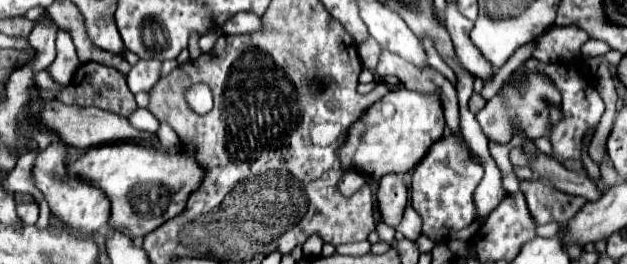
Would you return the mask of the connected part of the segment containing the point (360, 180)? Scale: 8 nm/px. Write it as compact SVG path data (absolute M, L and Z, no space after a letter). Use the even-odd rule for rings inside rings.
M346 171L344 173L344 177L340 179L340 185L338 185L338 189L340 189L340 193L344 195L344 197L352 197L362 185L364 185L364 175L360 175L360 173L356 173L356 171Z

